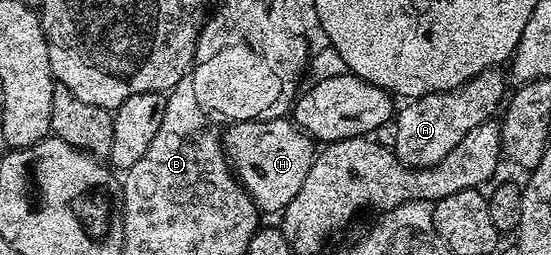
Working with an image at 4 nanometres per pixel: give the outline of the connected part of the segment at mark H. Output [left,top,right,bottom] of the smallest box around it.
[223,118,314,213]

